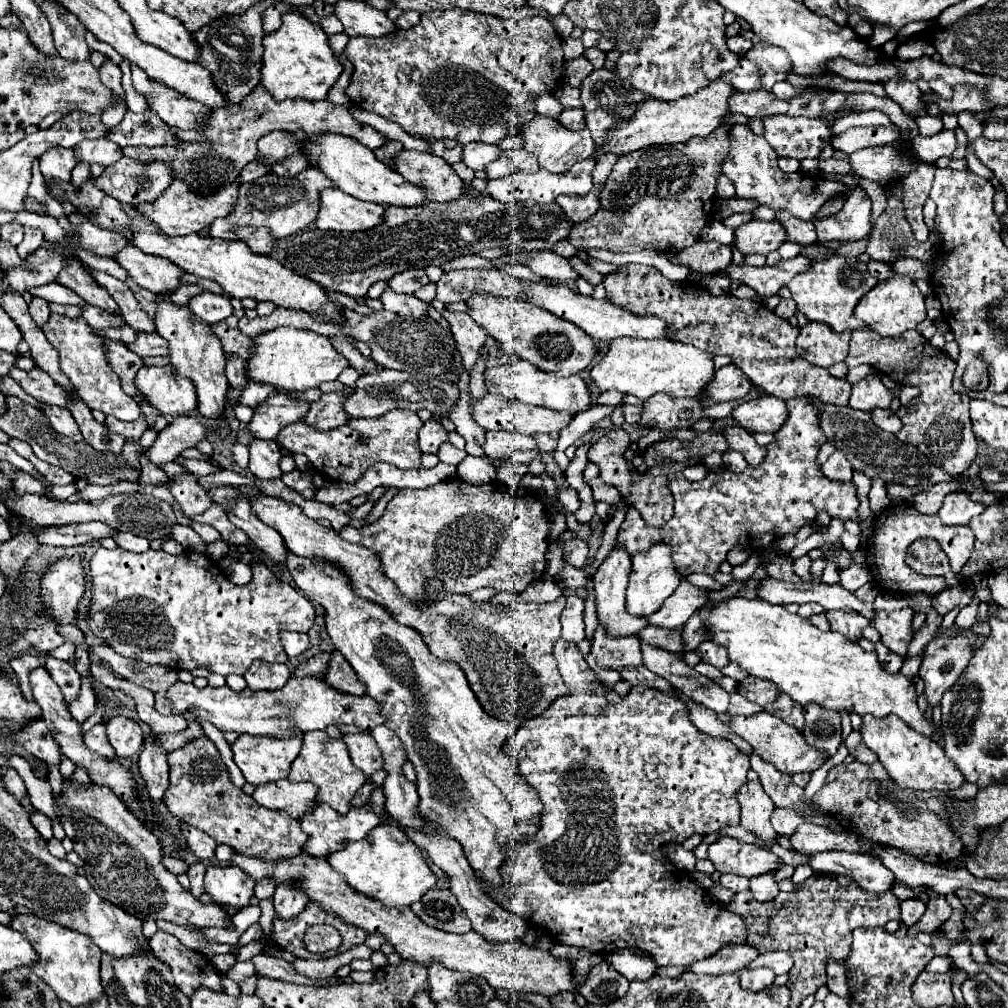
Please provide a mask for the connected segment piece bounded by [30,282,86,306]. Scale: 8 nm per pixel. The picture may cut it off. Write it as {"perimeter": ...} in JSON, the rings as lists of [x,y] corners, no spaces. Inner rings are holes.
{"perimeter":[[[52,282],[52,284],[46,284],[42,288],[32,288],[30,290],[32,296],[44,298],[44,300],[50,300],[50,302],[58,302],[58,304],[74,304],[74,306],[80,306],[80,304],[86,304],[82,298],[78,298],[72,290],[64,288],[62,284],[58,282]]]}

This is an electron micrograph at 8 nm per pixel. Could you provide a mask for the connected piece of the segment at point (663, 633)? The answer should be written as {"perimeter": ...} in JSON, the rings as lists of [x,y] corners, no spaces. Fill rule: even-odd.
{"perimeter":[[[646,626],[642,628],[636,638],[644,644],[652,644],[656,648],[664,648],[668,652],[680,652],[682,650],[682,638],[680,638],[680,628],[678,630],[666,630],[658,626]]]}

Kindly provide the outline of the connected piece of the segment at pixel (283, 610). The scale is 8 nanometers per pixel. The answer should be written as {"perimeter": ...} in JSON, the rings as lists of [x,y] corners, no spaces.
{"perimeter":[[[98,548],[98,552],[94,554],[94,558],[90,560],[90,590],[92,590],[92,600],[88,606],[88,628],[94,632],[94,636],[102,638],[110,648],[114,648],[118,654],[146,662],[146,664],[162,664],[162,666],[170,666],[170,668],[178,668],[178,670],[194,670],[198,666],[208,668],[210,672],[216,674],[244,674],[252,660],[268,660],[268,662],[286,662],[288,656],[280,644],[278,634],[282,630],[296,630],[296,632],[308,632],[314,624],[314,606],[312,602],[302,596],[296,588],[292,588],[290,584],[282,582],[280,578],[274,576],[274,572],[264,564],[264,562],[256,562],[252,564],[252,580],[246,586],[236,586],[210,558],[206,558],[206,554],[200,552],[182,552],[178,556],[166,554],[164,550],[146,550],[142,554],[136,552],[128,552],[124,548],[116,548],[116,550],[106,550],[106,548]]]}

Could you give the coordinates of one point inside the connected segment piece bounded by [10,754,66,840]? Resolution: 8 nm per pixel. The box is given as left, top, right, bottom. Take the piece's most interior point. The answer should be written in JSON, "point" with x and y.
{"point":[40,794]}

